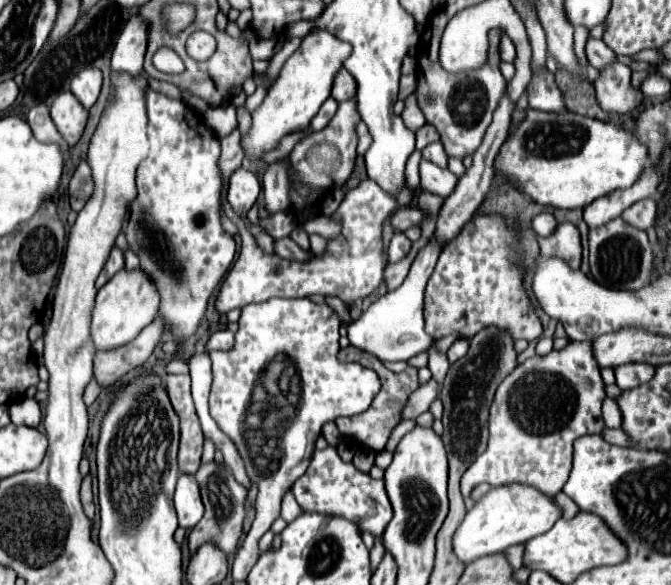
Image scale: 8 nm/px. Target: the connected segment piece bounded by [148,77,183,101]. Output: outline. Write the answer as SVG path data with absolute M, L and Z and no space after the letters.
M148 77L148 82L151 89L162 92L165 95L168 95L168 97L172 97L172 99L183 101L181 92L175 85L167 82L160 82L150 77Z

